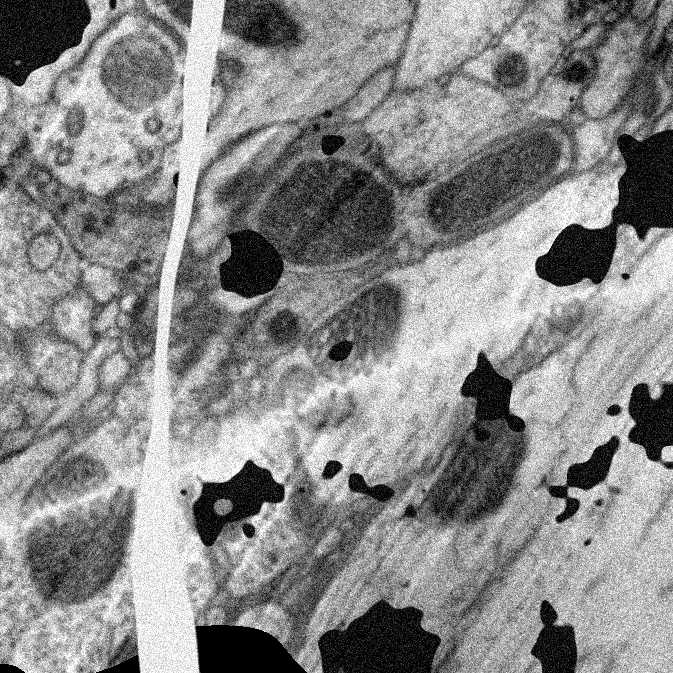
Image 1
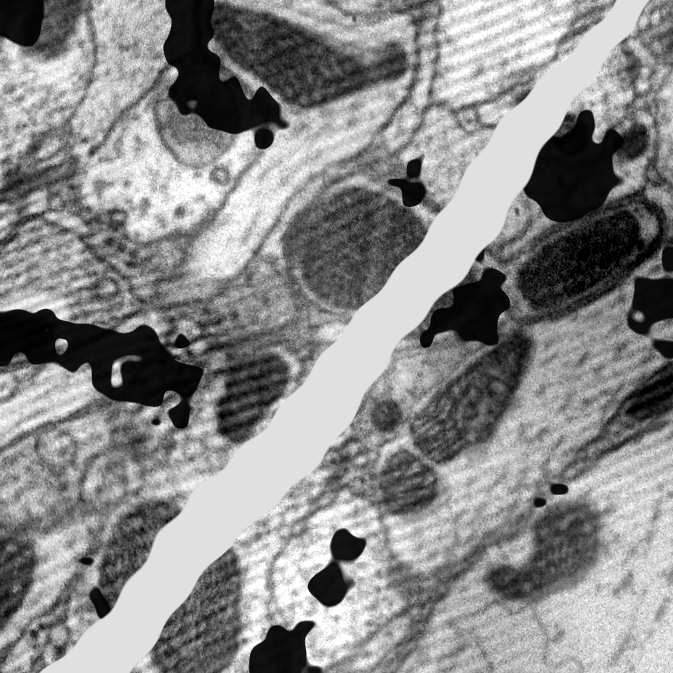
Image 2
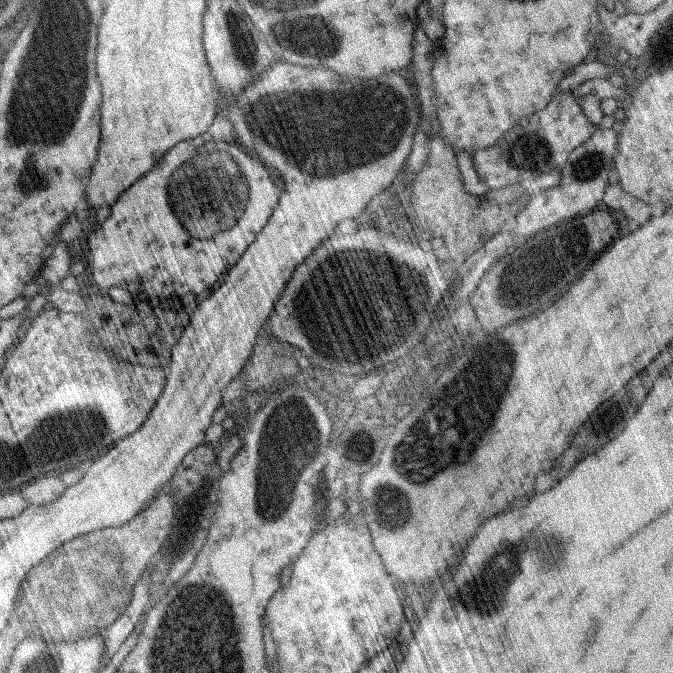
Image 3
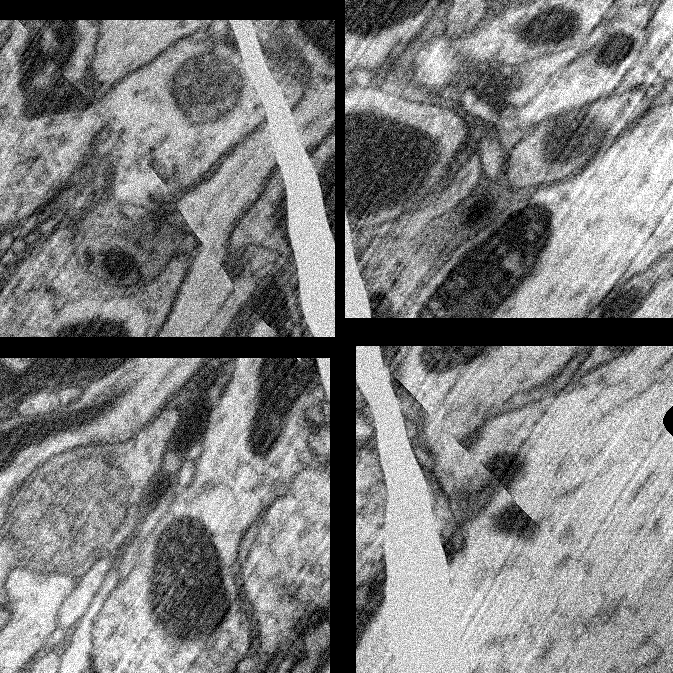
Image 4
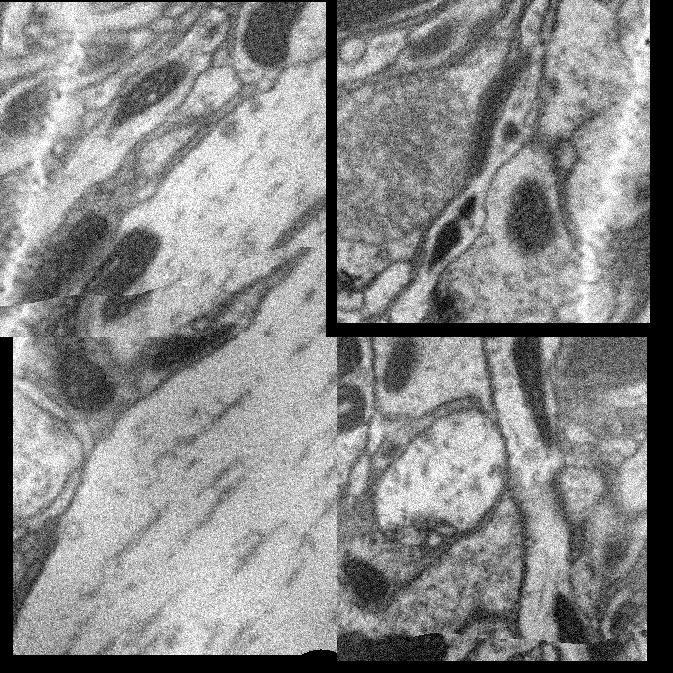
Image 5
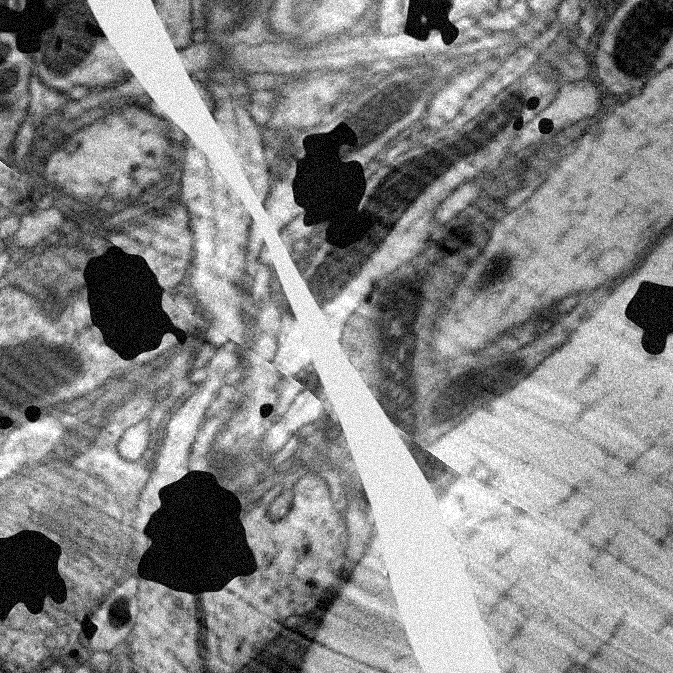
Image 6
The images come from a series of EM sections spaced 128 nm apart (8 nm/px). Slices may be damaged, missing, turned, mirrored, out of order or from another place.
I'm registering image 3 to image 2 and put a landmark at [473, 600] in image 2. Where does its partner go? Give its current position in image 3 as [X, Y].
[458, 622]

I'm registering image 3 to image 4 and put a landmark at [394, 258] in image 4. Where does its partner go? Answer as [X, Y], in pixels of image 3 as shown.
[373, 399]

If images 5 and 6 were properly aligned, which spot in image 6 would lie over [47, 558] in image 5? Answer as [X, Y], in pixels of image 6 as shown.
[310, 658]

